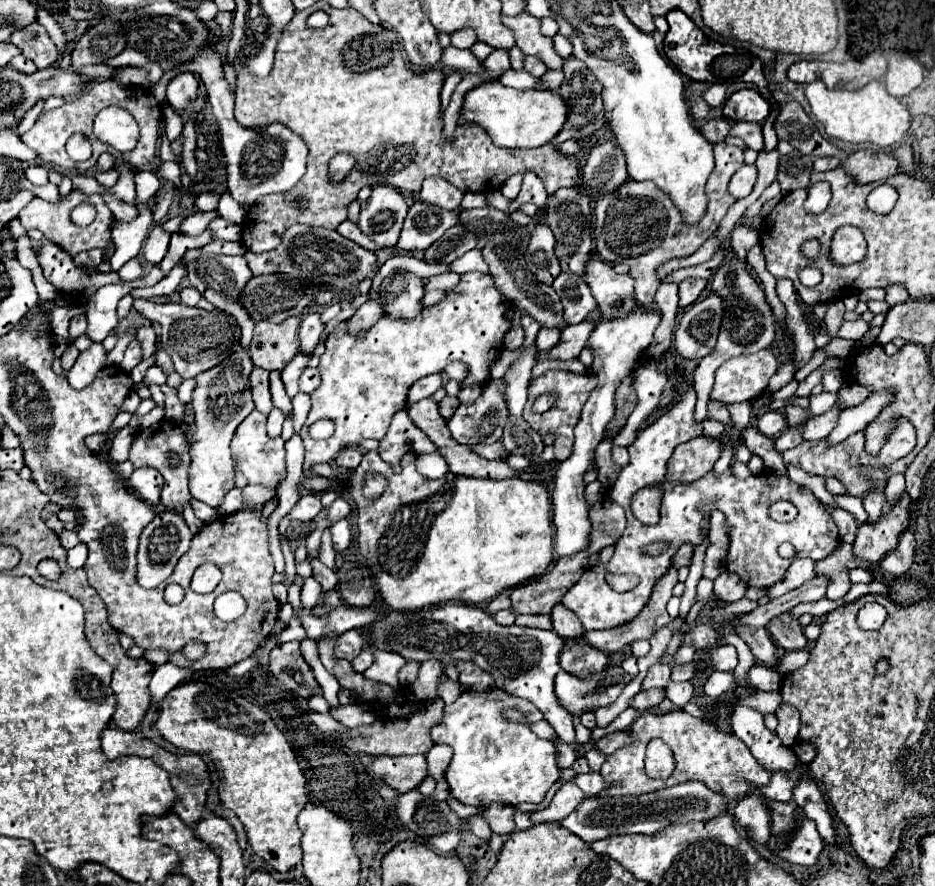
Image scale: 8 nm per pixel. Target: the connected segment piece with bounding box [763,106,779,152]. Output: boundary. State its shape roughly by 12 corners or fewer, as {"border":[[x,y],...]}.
{"border":[[777,108],[767,116],[763,124],[765,152],[777,148],[777,136],[773,130],[773,120]]}

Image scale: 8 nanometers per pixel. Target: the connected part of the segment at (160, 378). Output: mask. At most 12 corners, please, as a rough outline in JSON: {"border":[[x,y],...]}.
{"border":[[157,366],[145,372],[143,380],[133,386],[141,390],[151,384],[165,384],[165,374]]}

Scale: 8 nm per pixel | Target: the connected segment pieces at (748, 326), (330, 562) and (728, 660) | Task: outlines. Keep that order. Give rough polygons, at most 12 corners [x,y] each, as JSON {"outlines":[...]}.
{"outlines":[[[745,256],[711,290],[727,314],[717,346],[697,362],[695,420],[707,418],[715,370],[775,338],[773,312]],[[327,530],[321,538],[319,560],[335,568],[335,550]],[[733,646],[697,650],[695,660],[713,662],[715,670],[735,670]]]}

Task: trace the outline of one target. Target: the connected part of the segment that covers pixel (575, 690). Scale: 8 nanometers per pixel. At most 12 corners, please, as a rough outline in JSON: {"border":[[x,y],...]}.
{"border":[[619,666],[579,680],[561,670],[555,694],[583,714],[615,702],[631,676]]}

